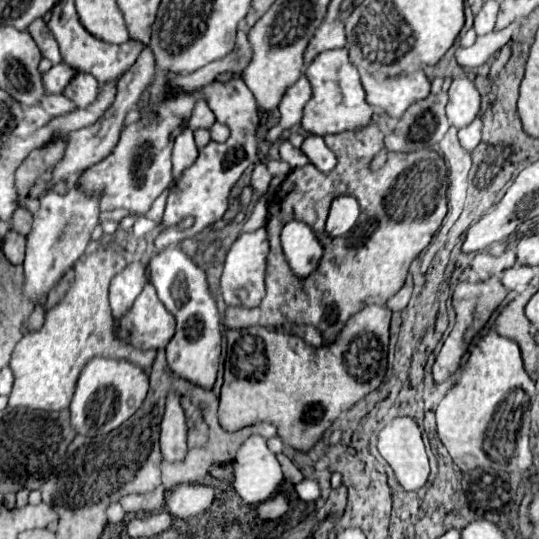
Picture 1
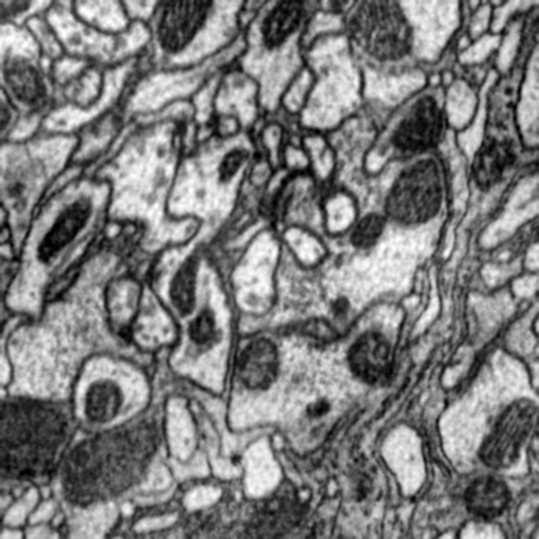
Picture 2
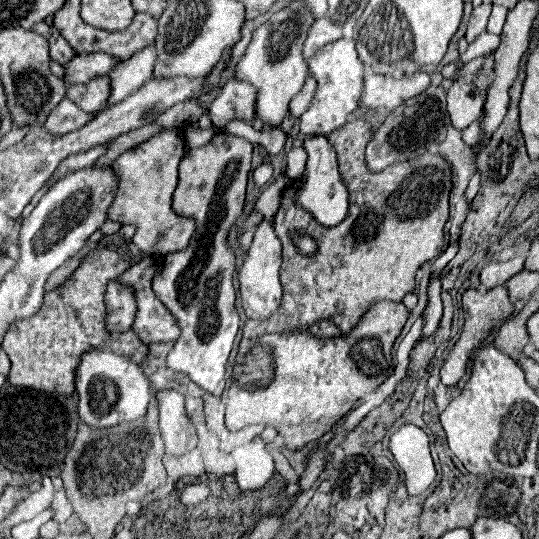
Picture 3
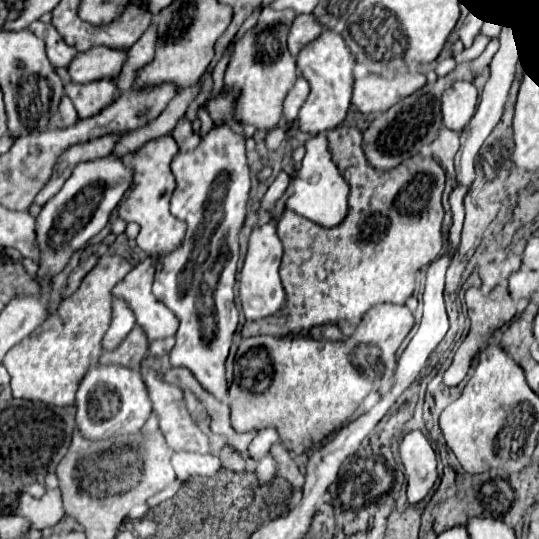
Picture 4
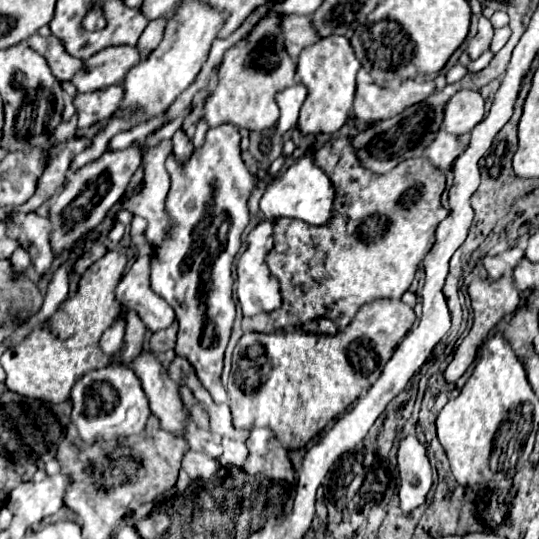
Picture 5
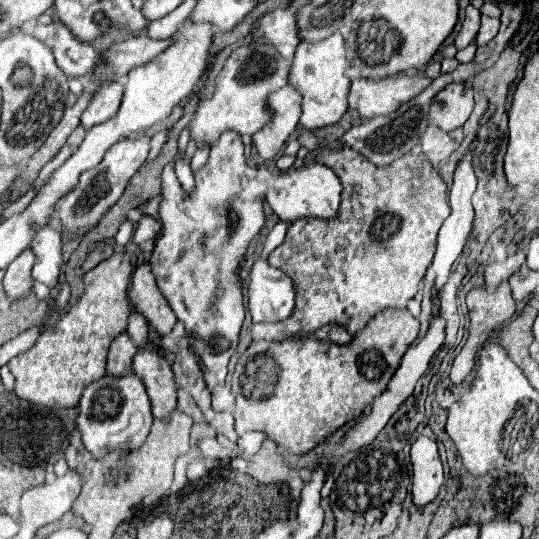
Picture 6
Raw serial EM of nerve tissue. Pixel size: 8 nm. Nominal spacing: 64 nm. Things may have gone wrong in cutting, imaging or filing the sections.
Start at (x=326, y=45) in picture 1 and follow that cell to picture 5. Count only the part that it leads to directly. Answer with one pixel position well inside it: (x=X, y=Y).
(x=296, y=29)

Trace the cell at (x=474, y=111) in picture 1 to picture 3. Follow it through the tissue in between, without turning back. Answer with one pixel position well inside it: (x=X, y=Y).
(x=466, y=102)

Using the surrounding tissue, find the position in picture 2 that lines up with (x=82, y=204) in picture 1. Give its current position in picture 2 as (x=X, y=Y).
(x=80, y=209)

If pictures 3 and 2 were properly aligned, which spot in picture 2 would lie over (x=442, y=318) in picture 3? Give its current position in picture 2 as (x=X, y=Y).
(x=445, y=319)

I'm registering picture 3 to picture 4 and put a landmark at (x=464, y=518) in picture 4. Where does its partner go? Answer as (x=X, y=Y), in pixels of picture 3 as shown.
(x=473, y=517)

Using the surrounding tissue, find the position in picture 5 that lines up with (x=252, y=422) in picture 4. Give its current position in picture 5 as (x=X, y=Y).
(x=250, y=419)

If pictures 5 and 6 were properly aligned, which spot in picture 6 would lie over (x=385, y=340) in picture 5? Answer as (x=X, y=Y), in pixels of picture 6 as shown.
(x=390, y=348)

